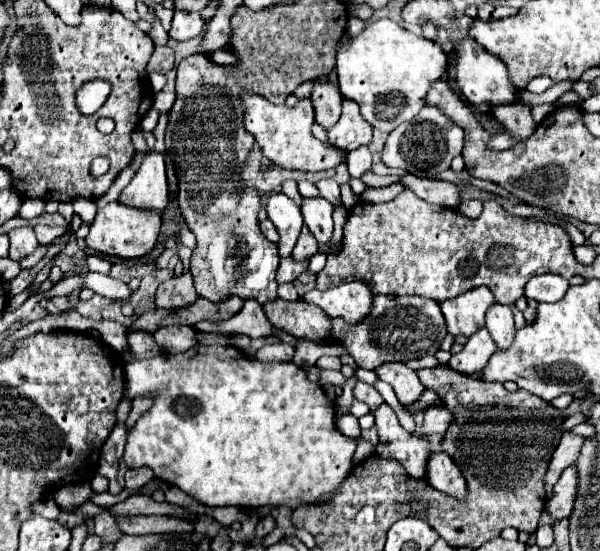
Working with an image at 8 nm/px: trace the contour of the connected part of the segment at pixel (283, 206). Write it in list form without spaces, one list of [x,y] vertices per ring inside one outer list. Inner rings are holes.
[[[273,193],[267,201],[267,217],[279,233],[279,257],[291,257],[291,251],[303,227],[303,215],[299,213],[299,207],[285,193]]]

